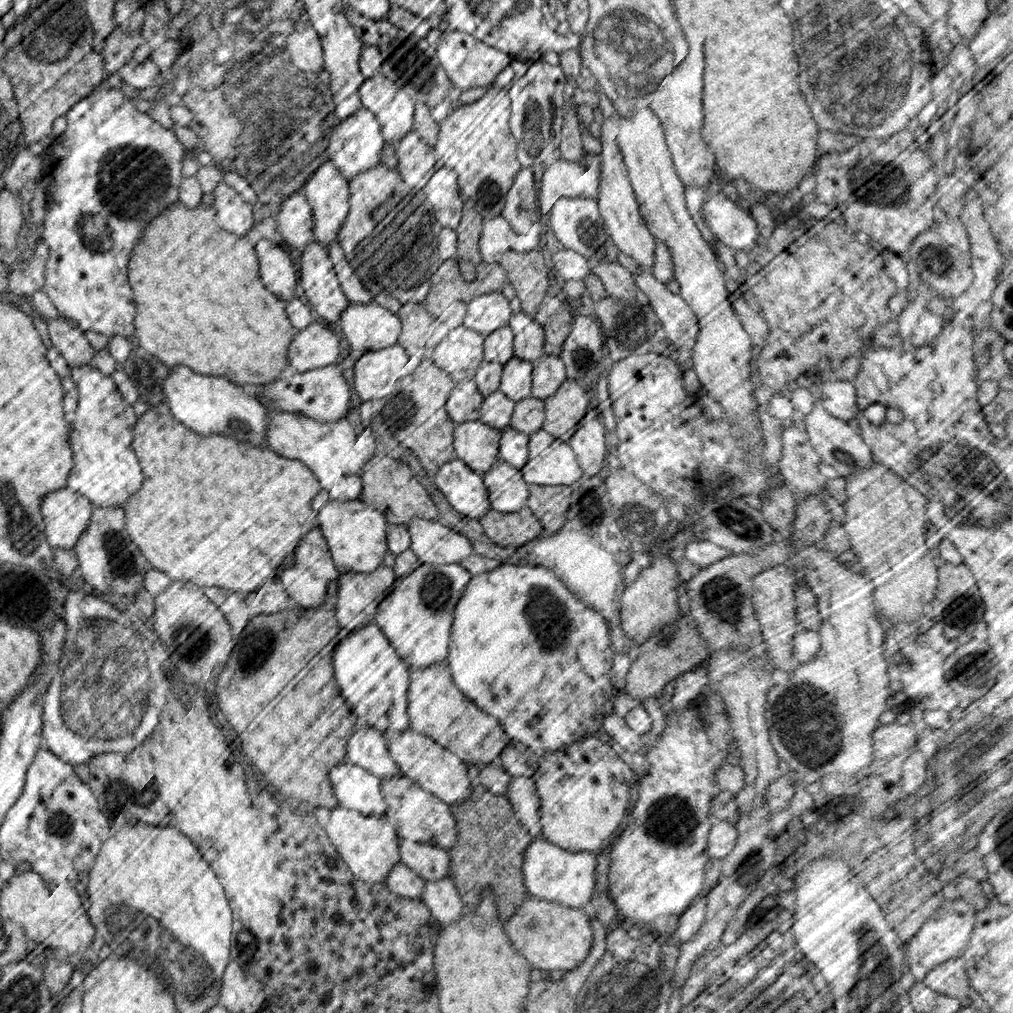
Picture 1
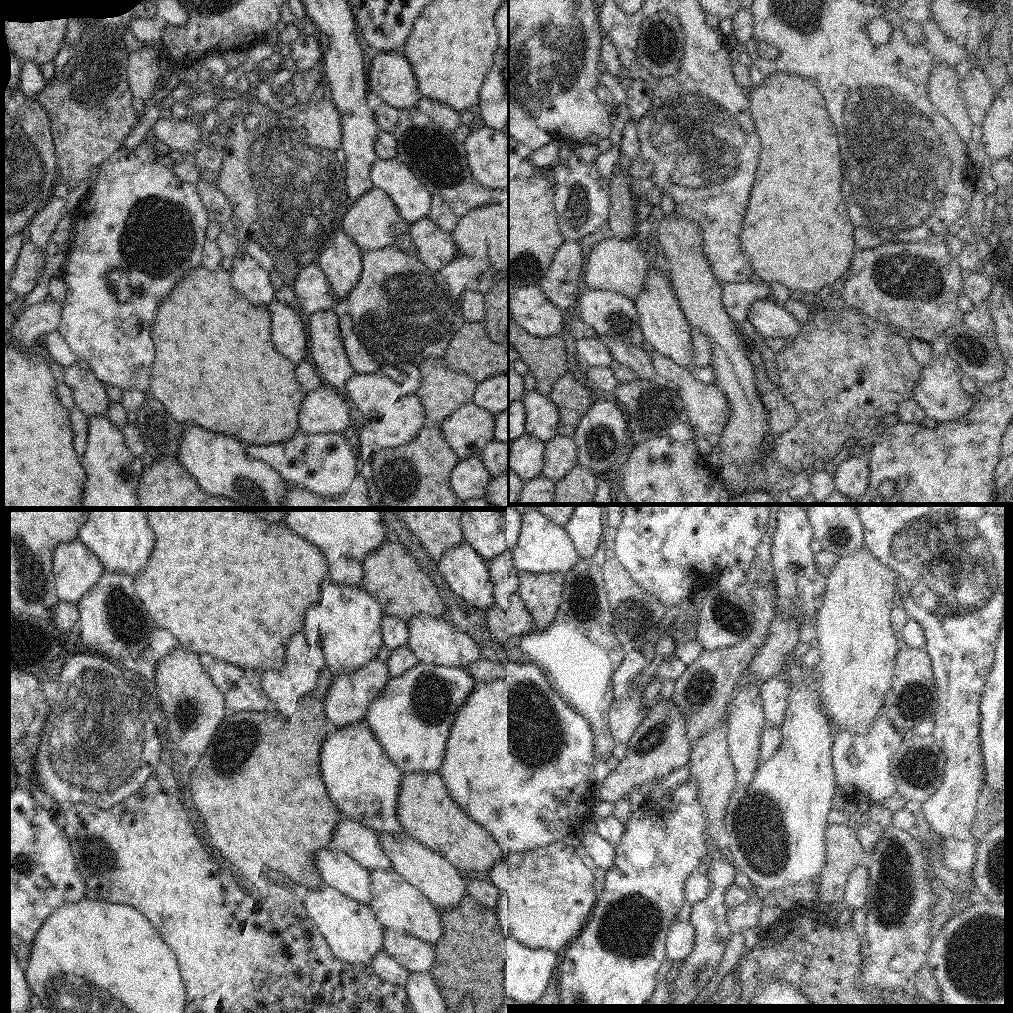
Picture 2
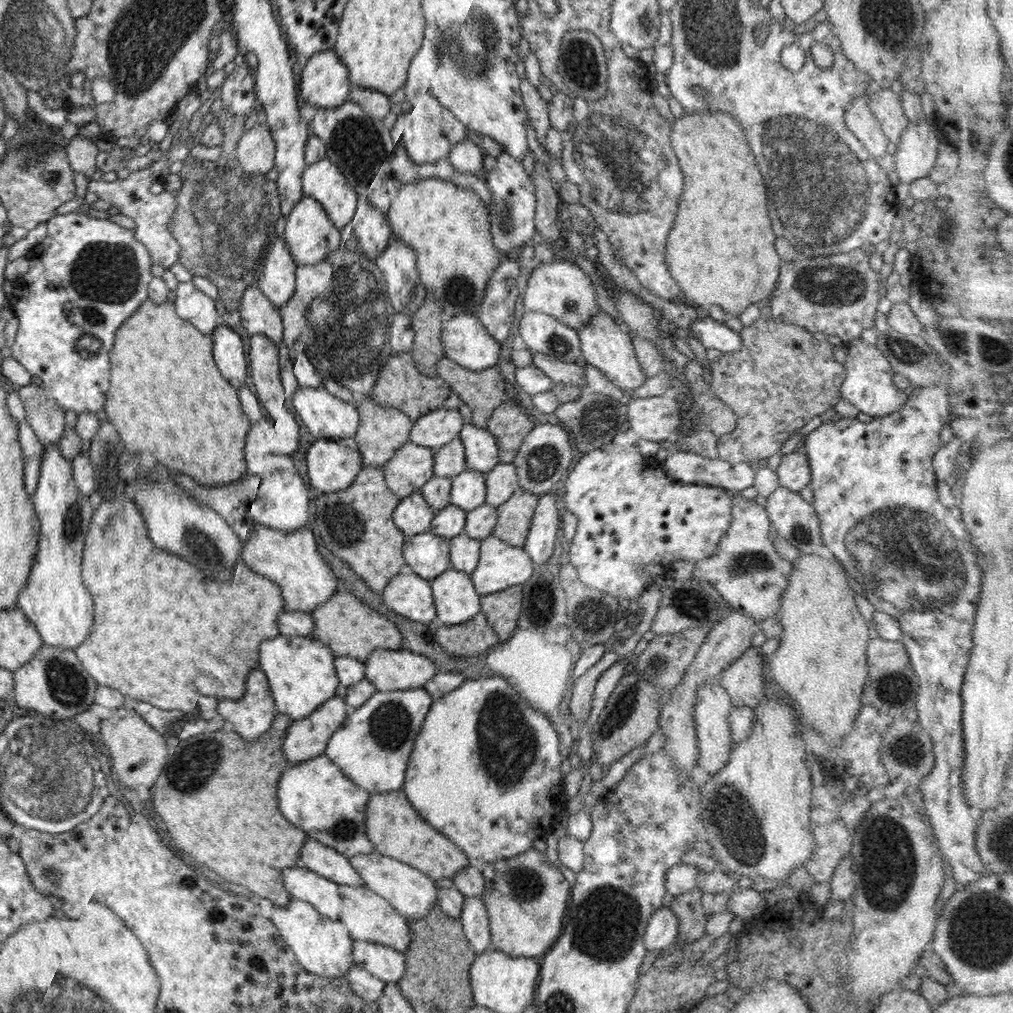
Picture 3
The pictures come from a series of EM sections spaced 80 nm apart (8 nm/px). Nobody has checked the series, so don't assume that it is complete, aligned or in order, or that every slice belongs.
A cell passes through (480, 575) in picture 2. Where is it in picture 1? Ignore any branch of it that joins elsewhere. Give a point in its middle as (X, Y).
(463, 489)

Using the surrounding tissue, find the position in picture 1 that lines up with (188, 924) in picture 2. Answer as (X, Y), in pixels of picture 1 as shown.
(231, 845)

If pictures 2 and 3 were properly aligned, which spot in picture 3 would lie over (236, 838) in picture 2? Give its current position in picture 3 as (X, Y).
(198, 838)

